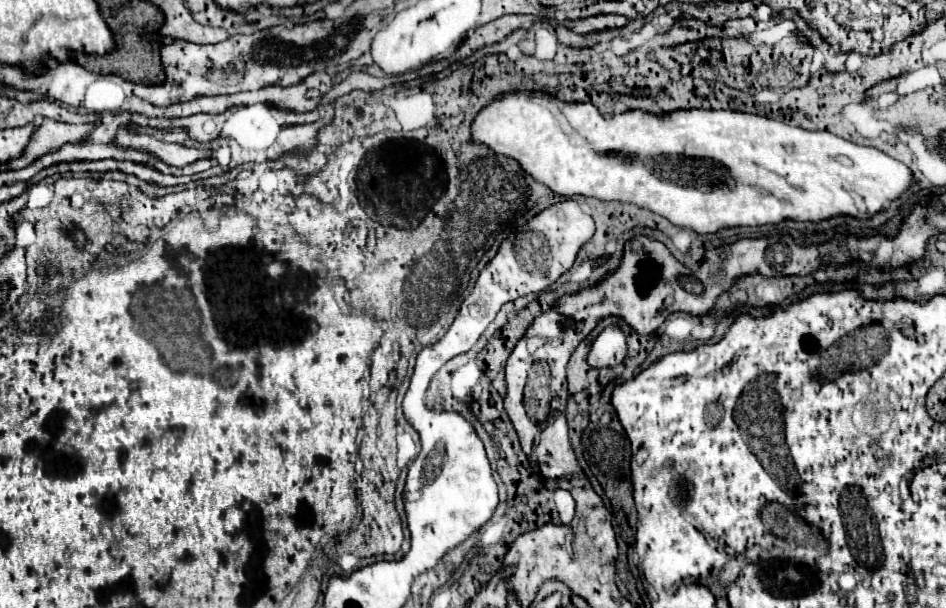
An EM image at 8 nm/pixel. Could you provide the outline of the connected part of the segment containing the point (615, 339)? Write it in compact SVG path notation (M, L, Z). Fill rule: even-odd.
M610 325L592 343L588 363L598 369L618 365L624 361L626 353L628 353L628 349L626 349L624 333L616 325Z

